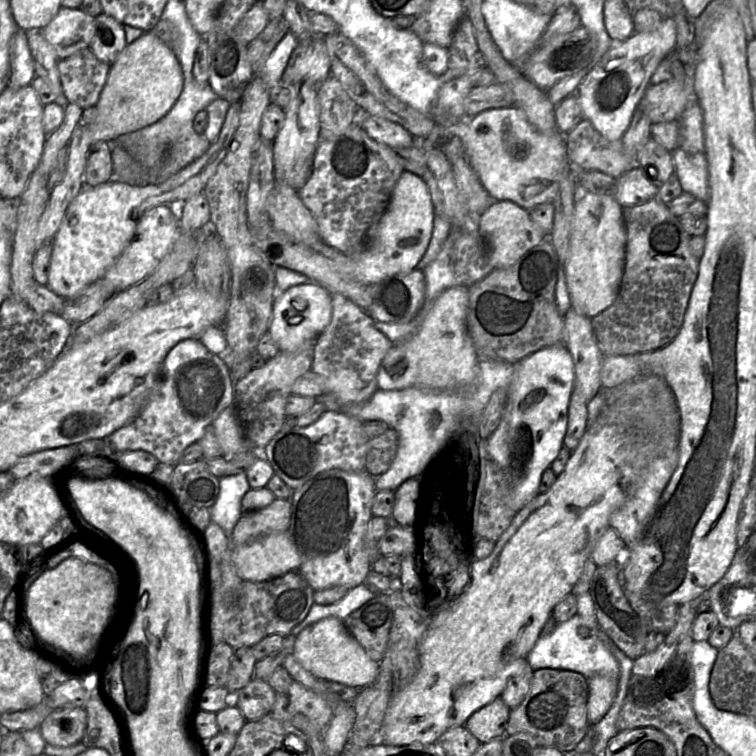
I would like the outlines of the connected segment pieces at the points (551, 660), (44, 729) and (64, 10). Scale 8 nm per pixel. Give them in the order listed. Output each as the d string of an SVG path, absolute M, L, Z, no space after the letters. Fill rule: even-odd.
M577 613L567 621L557 624L551 634L540 636L529 652L527 661L533 671L543 668L561 669L581 673L587 678L603 675L618 680L620 676L619 664L599 638L596 637L596 633L599 630L601 628L597 619L585 619ZM579 626L589 628L591 635L587 638L580 637L577 633Z
M57 708L52 710L39 726L46 744L68 747L80 743L87 727L84 708Z
M62 6L53 20L41 29L60 59L90 47L95 32L95 17L80 8Z

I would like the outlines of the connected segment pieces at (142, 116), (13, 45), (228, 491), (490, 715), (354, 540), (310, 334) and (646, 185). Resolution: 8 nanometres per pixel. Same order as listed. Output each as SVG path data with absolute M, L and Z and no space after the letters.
M144 32L131 44L127 44L120 53L102 90L98 103L96 120L87 125L90 131L91 145L98 141L113 141L120 135L139 130L165 116L180 96L184 86L184 74L173 50L153 32Z
M18 28L10 43L10 65L10 87L18 89L32 84L36 77L35 65L22 28Z
M245 472L219 478L219 494L209 508L212 522L218 524L230 537L242 515L241 501L251 489Z
M497 697L474 712L464 726L481 744L503 738L506 736L510 710L504 701Z
M340 469L323 471L292 492L291 519L287 533L301 556L298 571L314 591L335 586L344 586L350 590L364 583L371 569L365 534L373 517L372 503L376 492L375 477L366 471L348 472Z
M307 281L276 294L268 333L280 352L293 353L315 341L330 323L331 316L331 294L319 284Z
M640 167L617 178L614 199L622 206L642 204L653 198L658 198L659 186L647 177Z

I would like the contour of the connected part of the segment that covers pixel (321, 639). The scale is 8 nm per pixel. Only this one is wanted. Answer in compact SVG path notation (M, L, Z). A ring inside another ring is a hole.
M330 616L307 626L294 638L292 654L312 675L359 689L375 682L380 662L372 660L362 645L351 635L343 620Z

